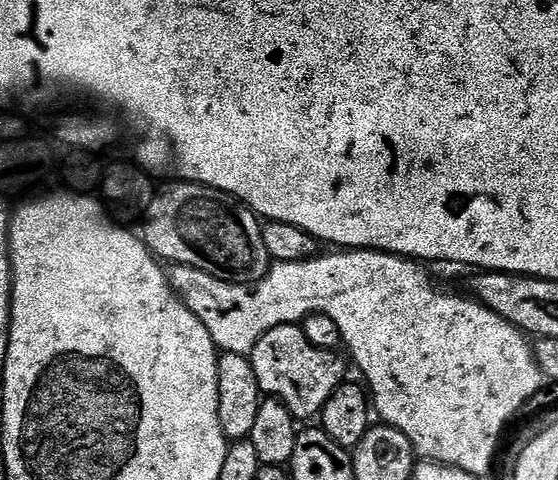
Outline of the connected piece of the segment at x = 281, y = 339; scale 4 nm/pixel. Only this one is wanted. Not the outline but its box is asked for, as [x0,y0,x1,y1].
[250,324,345,418]

